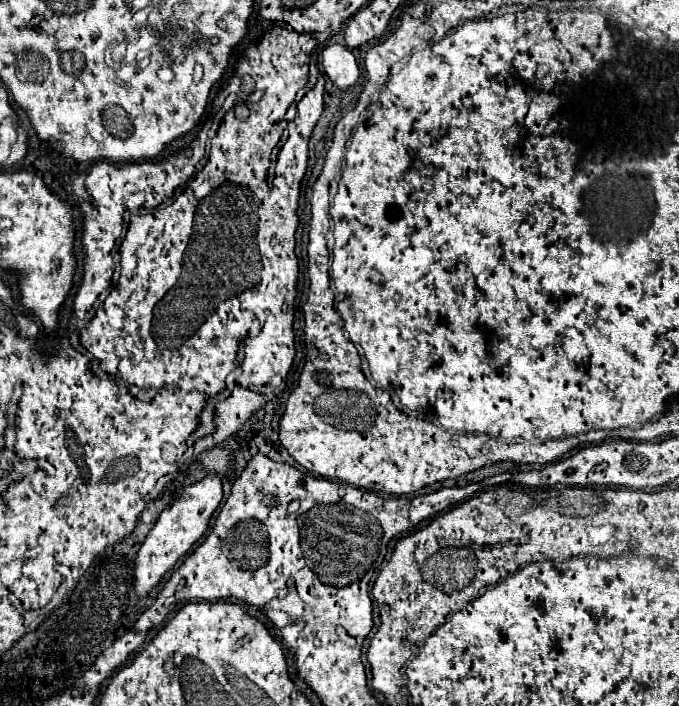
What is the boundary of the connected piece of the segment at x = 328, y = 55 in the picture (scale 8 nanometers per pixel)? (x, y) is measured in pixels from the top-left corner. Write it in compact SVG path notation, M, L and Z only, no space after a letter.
M331 44L323 50L321 58L323 70L327 78L333 82L333 86L345 90L357 82L359 66L349 48L341 44Z

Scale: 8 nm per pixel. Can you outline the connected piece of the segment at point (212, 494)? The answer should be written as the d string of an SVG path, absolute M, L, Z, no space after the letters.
M209 474L201 482L185 488L175 498L175 502L161 512L161 516L157 518L155 526L147 534L147 538L135 558L133 576L135 576L135 594L139 598L147 598L149 592L161 582L161 578L179 562L179 558L183 558L187 554L187 550L203 536L221 498L223 498L221 478L217 474Z

